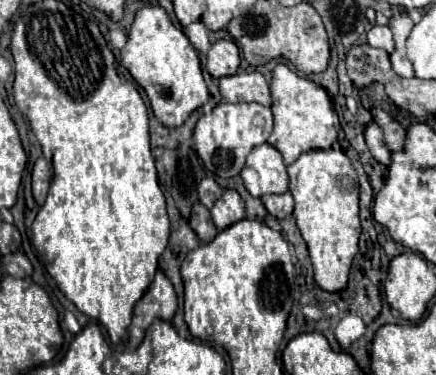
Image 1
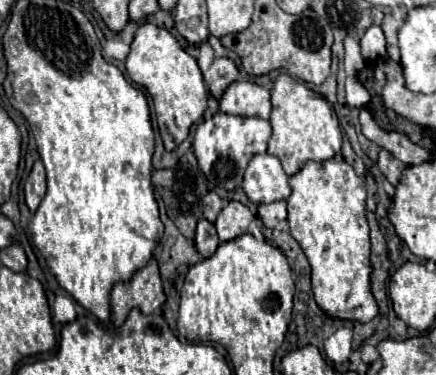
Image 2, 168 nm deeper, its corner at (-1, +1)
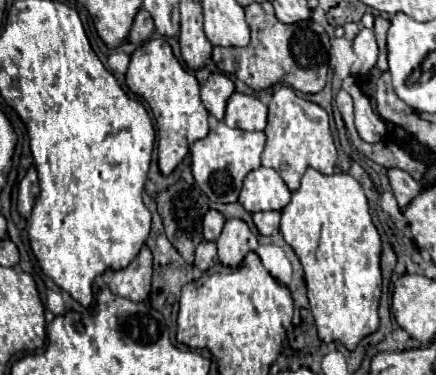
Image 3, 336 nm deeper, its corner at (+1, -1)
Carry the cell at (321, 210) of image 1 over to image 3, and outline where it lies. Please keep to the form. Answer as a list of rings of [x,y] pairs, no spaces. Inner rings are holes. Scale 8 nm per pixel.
[[[308,168],[292,200],[282,208],[280,232],[302,262],[310,310],[324,342],[340,340],[348,350],[378,330],[380,250],[382,242],[368,212],[366,194],[356,178],[344,172],[330,176]]]

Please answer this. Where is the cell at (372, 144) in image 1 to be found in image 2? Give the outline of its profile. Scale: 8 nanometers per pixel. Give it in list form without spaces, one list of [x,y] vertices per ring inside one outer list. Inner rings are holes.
[[[380,150],[378,168],[380,168],[380,172],[386,176],[386,180],[388,180],[392,186],[398,186],[400,176],[402,176],[402,170],[408,168],[408,164],[396,160],[396,158],[394,158],[392,154],[388,154],[386,150]]]

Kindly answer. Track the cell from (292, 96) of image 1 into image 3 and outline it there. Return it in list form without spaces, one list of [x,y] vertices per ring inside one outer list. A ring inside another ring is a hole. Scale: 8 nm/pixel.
[[[280,86],[274,92],[272,102],[268,106],[268,126],[264,132],[268,140],[262,152],[262,166],[274,168],[288,184],[288,188],[298,188],[300,178],[304,176],[308,166],[316,168],[322,174],[334,172],[338,152],[332,140],[328,112],[316,102],[296,96],[296,92],[290,86]]]

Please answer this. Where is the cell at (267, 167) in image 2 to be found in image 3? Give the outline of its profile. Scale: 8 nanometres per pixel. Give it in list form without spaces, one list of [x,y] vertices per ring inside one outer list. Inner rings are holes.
[[[260,166],[244,178],[238,200],[248,212],[282,210],[290,202],[290,188],[274,168]]]

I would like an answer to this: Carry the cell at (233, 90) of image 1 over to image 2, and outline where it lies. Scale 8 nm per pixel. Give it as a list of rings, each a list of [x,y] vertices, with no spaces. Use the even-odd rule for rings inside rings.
[[[250,80],[230,84],[220,100],[220,112],[234,116],[258,116],[268,120],[270,108],[270,92]]]

